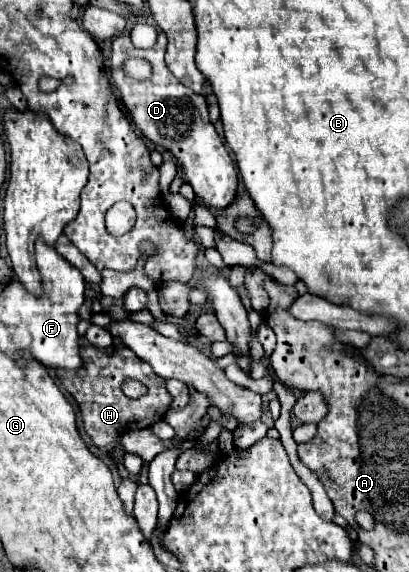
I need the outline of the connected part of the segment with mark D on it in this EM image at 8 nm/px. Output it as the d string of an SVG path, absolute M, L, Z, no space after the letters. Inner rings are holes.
M129 33L119 35L113 41L113 51L111 51L113 87L119 89L121 99L125 103L127 111L131 113L135 127L149 141L153 141L155 145L161 145L169 153L173 153L177 163L181 163L183 179L193 187L195 195L201 197L211 211L215 211L215 213L223 211L237 195L237 183L239 183L237 169L233 167L233 161L231 161L221 137L217 135L215 127L209 123L207 101L201 95L193 93L189 87L185 87L167 69L165 59L163 59L165 49L167 49L167 37L163 33L159 33L157 43L151 49L133 47ZM129 57L141 57L141 59L149 61L153 75L145 81L137 81L137 79L127 77L123 71L123 63Z

